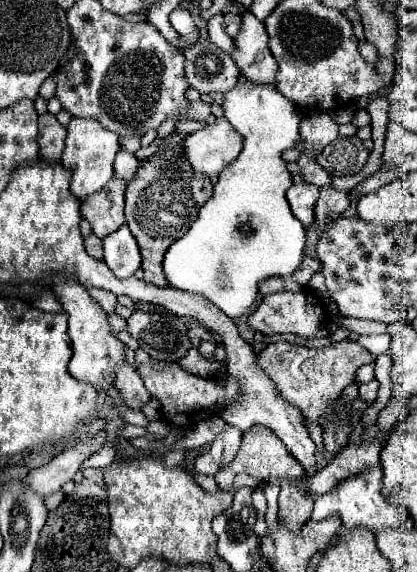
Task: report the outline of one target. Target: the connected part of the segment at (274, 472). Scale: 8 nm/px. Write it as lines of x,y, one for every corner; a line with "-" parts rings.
254,426
254,428
250,428
248,432
242,434
242,446
240,446
234,462
230,466
224,466
214,478
216,478
216,484
220,486
220,490
230,490
234,476
242,474
242,472
246,472
246,474
258,478
262,484
266,484
270,478
278,478
278,480
300,478
304,474
304,468
300,464
296,464
296,460
288,454
284,442
280,442
280,438
274,432

